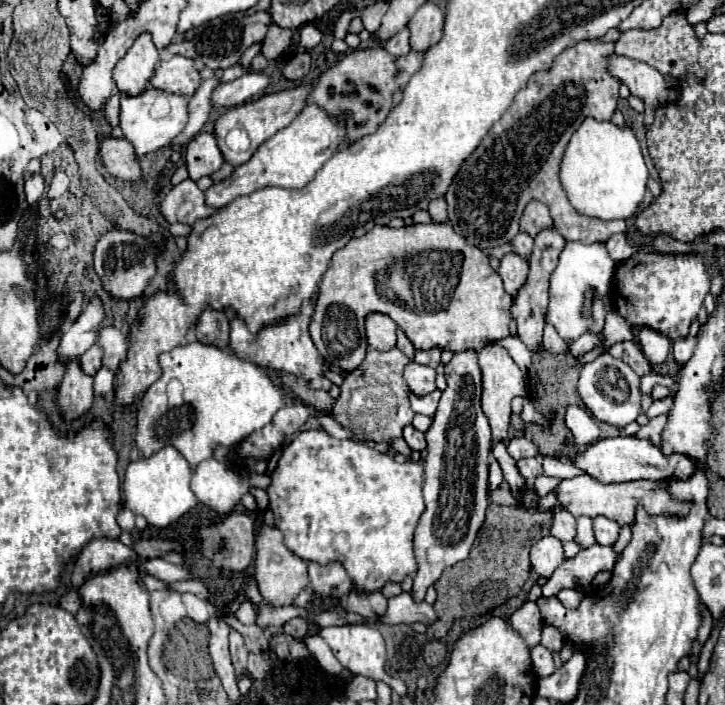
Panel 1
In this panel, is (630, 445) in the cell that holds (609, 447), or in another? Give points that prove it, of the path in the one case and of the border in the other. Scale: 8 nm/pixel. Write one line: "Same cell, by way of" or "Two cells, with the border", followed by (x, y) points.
Same cell, by way of (619, 443)

